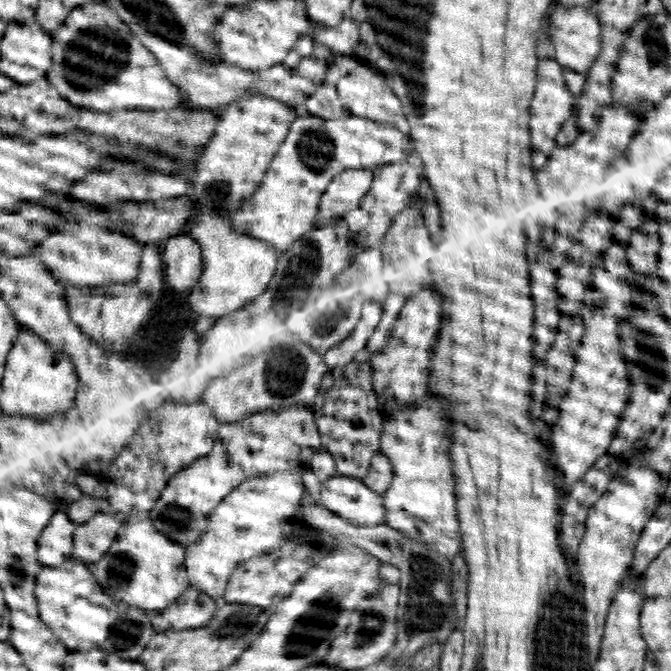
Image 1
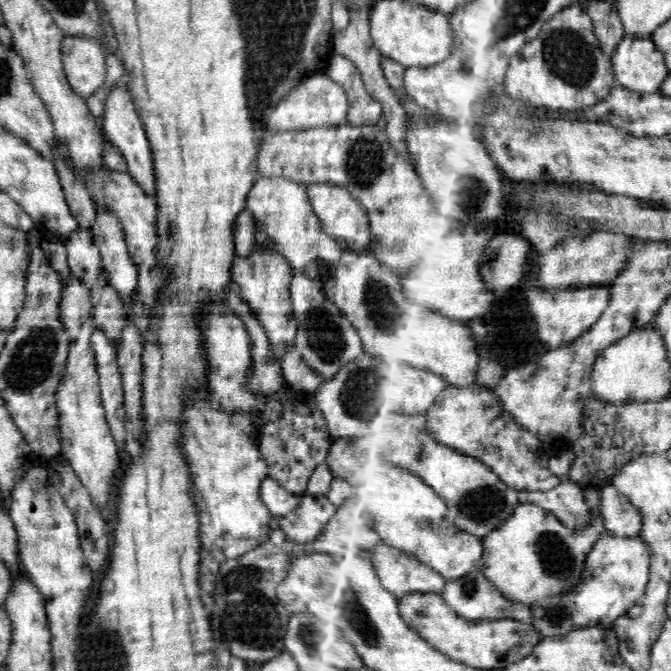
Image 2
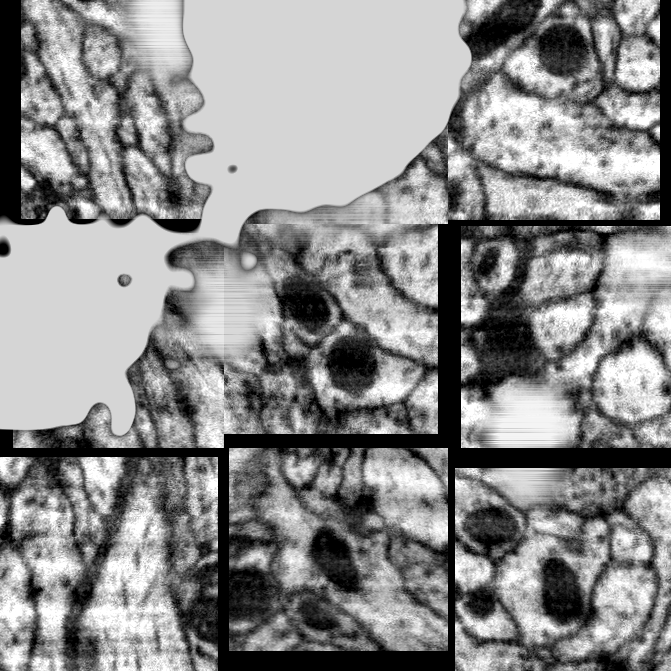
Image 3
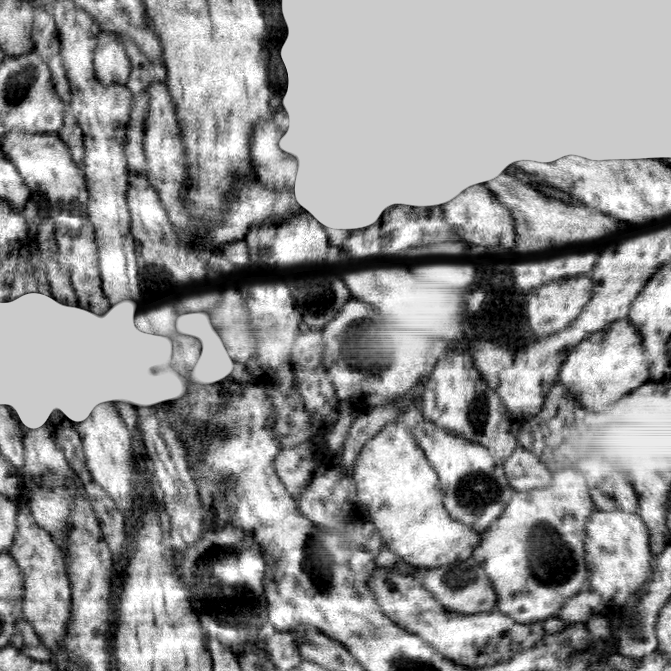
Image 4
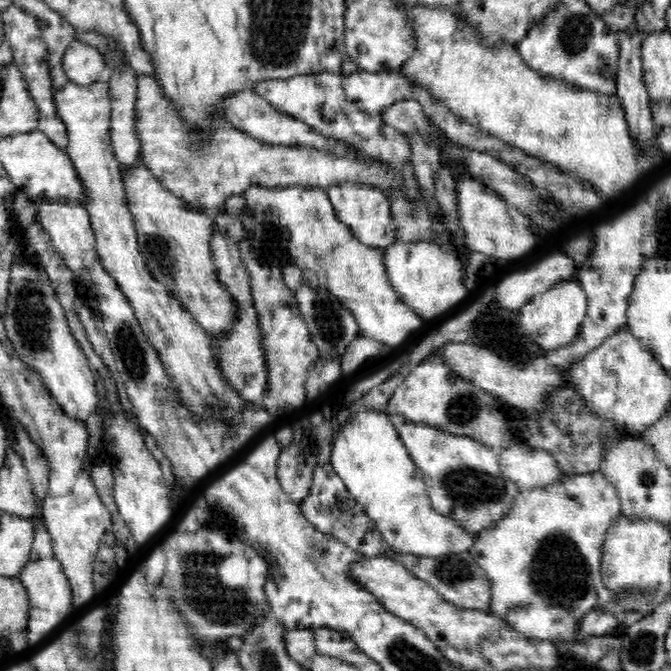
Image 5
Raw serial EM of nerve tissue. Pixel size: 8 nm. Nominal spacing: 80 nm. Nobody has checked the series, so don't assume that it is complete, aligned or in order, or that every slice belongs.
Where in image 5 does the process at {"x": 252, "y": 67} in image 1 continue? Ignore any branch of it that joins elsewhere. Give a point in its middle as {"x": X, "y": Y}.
{"x": 377, "y": 36}

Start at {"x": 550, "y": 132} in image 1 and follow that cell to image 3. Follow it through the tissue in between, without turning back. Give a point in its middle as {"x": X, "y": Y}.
{"x": 140, "y": 97}

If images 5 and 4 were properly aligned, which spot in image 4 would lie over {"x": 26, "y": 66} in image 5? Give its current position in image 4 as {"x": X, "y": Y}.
{"x": 51, "y": 62}

